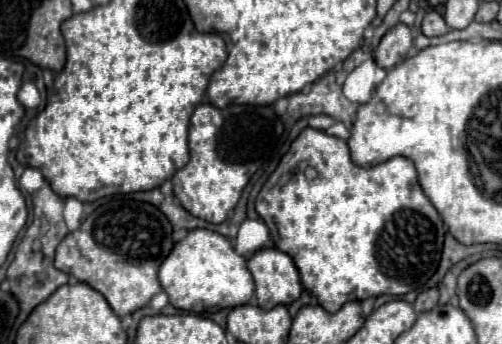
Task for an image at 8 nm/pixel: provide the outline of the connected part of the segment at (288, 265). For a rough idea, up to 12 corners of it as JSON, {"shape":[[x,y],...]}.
{"shape":[[263,248],[247,260],[261,308],[303,292],[293,258]]}

